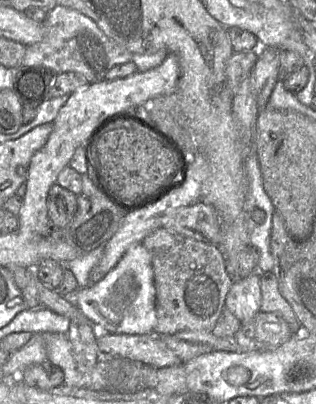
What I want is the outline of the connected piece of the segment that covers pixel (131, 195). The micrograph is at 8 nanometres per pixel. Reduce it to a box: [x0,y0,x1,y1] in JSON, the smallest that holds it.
[87,120,182,204]

